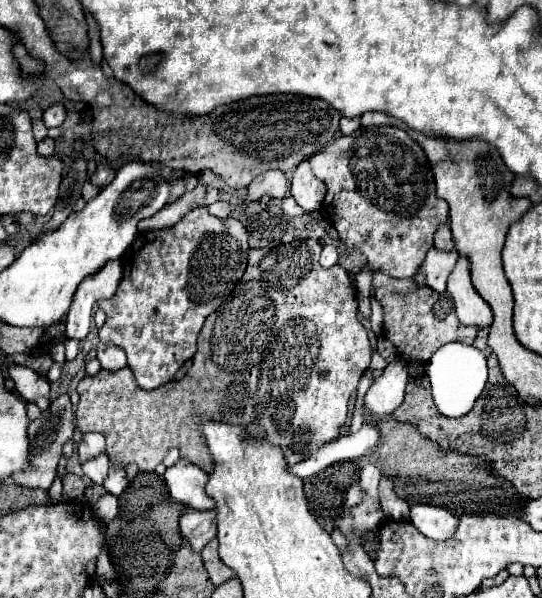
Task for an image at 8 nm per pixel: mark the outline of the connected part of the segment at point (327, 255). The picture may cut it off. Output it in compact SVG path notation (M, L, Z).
M333 244L323 246L323 252L321 252L321 266L323 266L323 268L331 268L331 266L337 264L337 260L339 260L337 246L333 246Z

